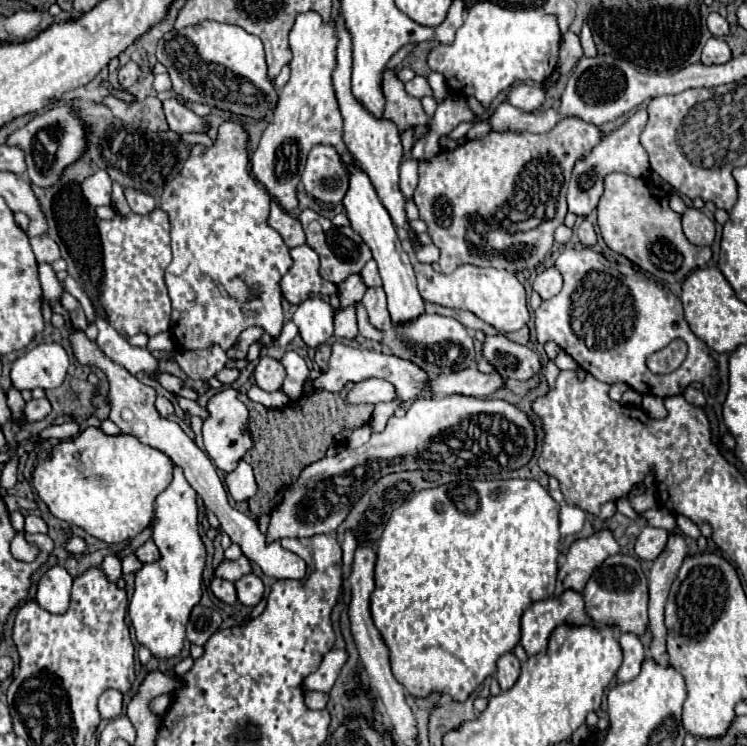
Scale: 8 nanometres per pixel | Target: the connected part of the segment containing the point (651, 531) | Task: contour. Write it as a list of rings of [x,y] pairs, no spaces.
[[[645,526],[635,540],[635,554],[641,560],[655,560],[667,544],[667,532],[663,528]]]

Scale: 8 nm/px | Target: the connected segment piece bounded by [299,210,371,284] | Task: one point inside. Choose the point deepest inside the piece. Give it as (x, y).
(342, 252)

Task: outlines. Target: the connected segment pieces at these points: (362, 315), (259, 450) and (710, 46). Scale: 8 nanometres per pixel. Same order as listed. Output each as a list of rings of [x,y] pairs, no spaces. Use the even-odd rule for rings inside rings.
[[[357,302],[357,322],[359,322],[359,334],[363,334],[365,338],[371,340],[383,340],[383,332],[377,330],[367,316],[367,310],[361,306],[361,302]]]
[[[347,384],[343,392],[335,394],[331,392],[303,394],[299,400],[275,410],[267,410],[265,406],[251,402],[247,394],[239,396],[239,400],[243,400],[243,404],[247,404],[249,408],[251,436],[255,440],[255,446],[243,458],[253,468],[257,480],[257,494],[249,498],[249,512],[255,520],[271,514],[279,504],[279,500],[283,498],[283,490],[299,478],[299,472],[313,460],[319,460],[319,454],[323,456],[327,452],[331,442],[335,440],[335,432],[331,432],[331,426],[345,426],[347,430],[355,430],[357,426],[369,424],[373,406],[345,402],[351,390],[353,384]]]
[[[709,38],[702,50],[701,62],[711,66],[711,64],[725,64],[727,60],[731,60],[731,50],[727,42],[723,38]]]

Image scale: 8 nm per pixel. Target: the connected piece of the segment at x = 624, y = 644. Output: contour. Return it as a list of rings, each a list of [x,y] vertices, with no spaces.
[[[629,632],[619,636],[619,644],[623,650],[623,664],[617,672],[617,678],[621,682],[627,682],[627,680],[633,680],[641,672],[641,662],[645,660],[645,648],[639,636],[629,634]]]

